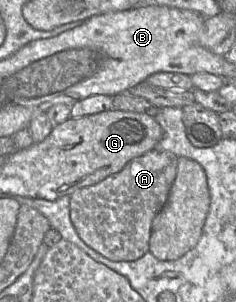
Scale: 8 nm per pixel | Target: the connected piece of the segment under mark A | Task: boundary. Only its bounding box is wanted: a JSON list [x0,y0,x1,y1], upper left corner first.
[70,149,178,261]

